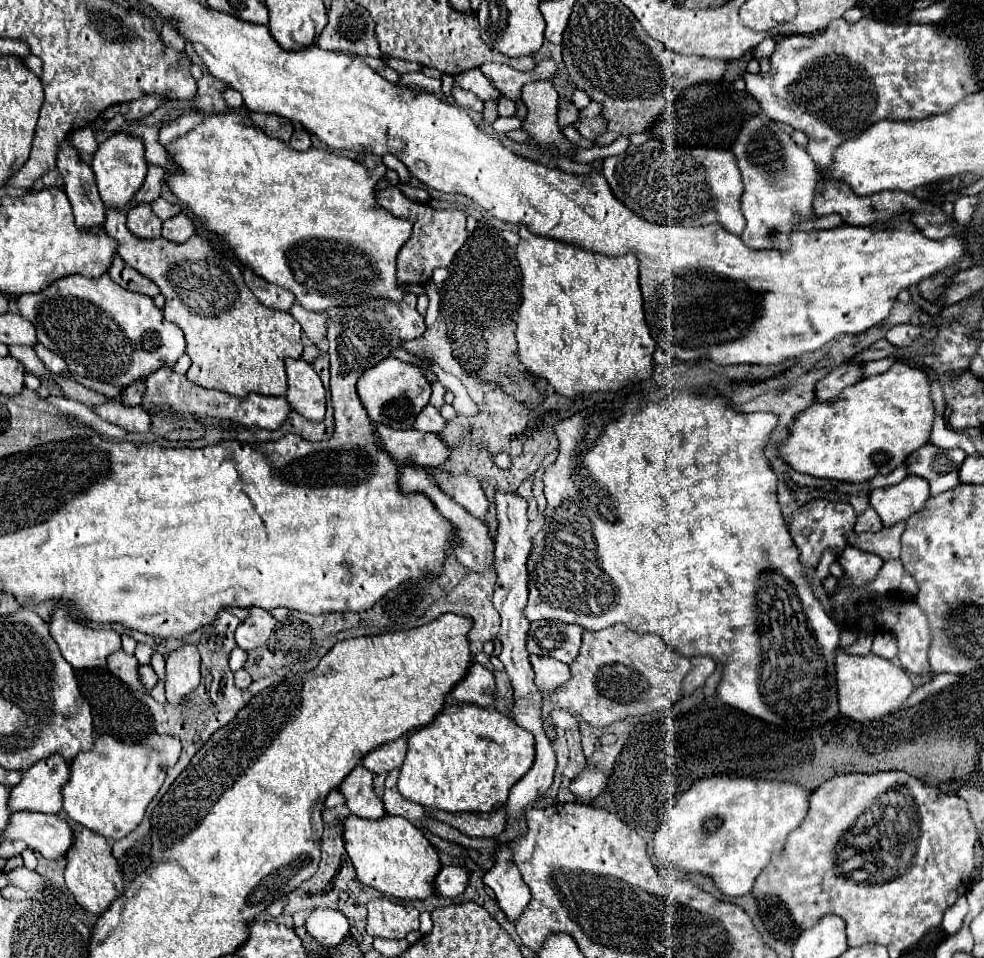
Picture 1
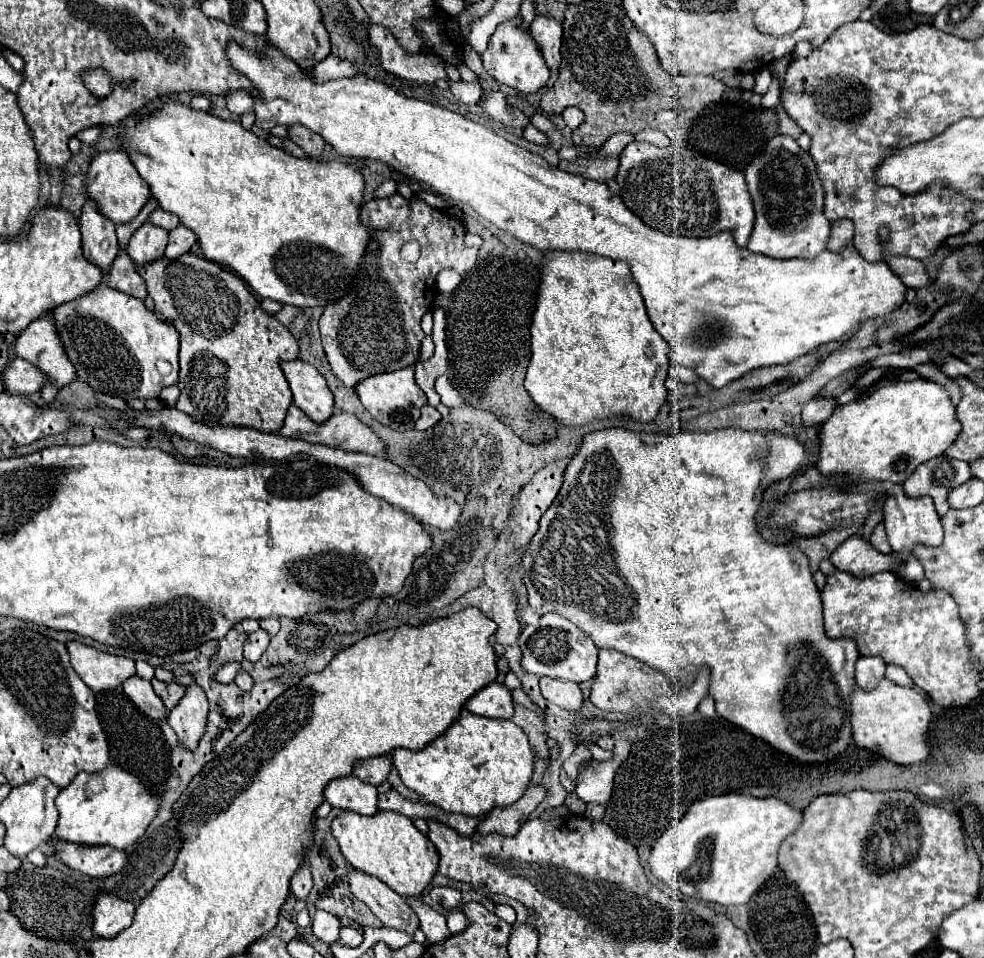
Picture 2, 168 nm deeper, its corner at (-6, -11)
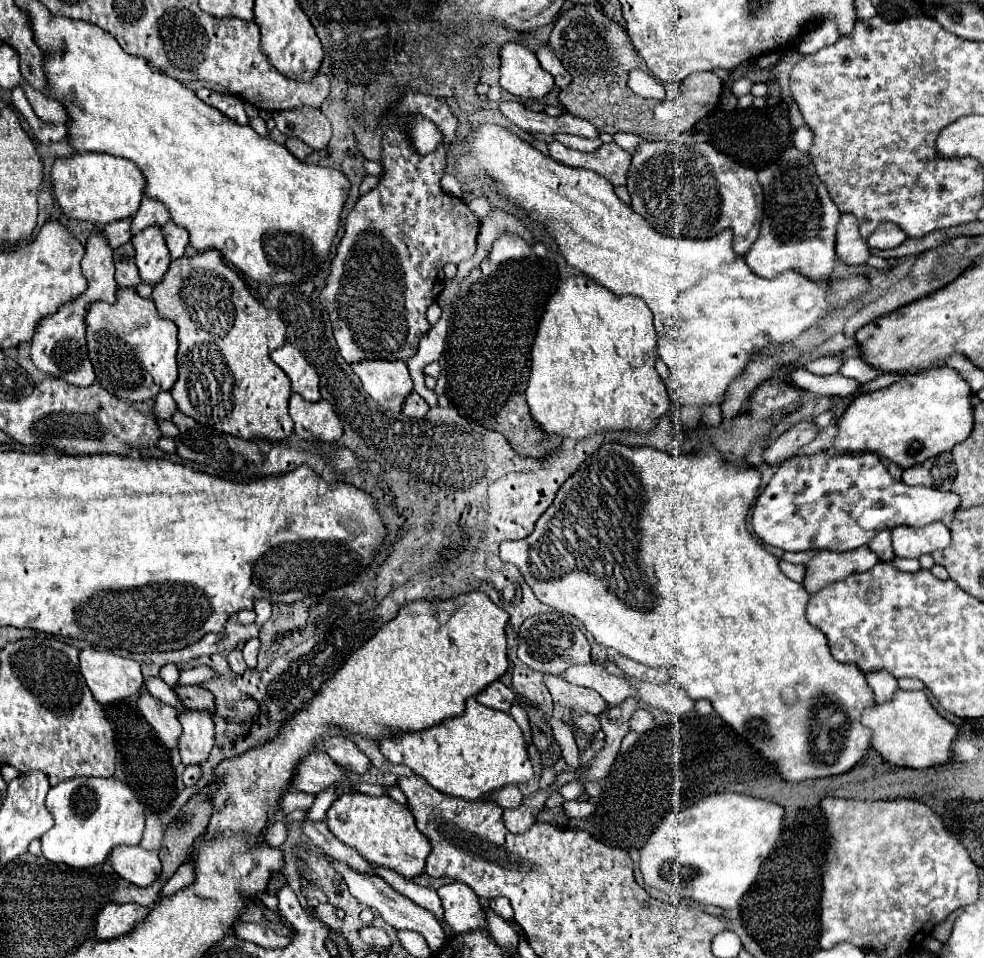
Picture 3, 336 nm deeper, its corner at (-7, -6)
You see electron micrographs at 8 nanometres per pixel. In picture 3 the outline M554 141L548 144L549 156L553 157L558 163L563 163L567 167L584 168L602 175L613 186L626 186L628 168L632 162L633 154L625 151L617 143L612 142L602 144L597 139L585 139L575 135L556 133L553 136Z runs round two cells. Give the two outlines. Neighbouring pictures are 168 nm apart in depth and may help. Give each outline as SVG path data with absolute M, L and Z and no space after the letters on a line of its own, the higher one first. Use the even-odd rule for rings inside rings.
M561 133L554 134L553 139L554 141L558 141L558 143L562 143L564 147L575 149L575 151L592 152L595 151L595 149L598 149L600 145L603 145L599 138L590 140L575 135Z
M558 141L548 144L549 156L567 167L584 168L602 175L613 186L626 186L628 168L633 154L617 143L600 145L592 152L575 151Z

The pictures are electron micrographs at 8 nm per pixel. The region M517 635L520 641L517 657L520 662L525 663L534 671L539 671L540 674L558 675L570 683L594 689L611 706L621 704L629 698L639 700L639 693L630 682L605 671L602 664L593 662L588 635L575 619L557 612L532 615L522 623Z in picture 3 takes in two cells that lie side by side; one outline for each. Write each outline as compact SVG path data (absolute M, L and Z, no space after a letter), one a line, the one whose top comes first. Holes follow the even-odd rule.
M548 612L528 617L517 631L519 645L517 657L520 662L539 671L540 674L554 674L561 676L568 669L578 665L592 664L591 646L583 626L557 612Z
M592 662L592 664L571 667L568 672L561 674L561 677L570 683L594 689L611 706L621 704L629 698L639 700L639 693L630 682L605 671L602 664Z

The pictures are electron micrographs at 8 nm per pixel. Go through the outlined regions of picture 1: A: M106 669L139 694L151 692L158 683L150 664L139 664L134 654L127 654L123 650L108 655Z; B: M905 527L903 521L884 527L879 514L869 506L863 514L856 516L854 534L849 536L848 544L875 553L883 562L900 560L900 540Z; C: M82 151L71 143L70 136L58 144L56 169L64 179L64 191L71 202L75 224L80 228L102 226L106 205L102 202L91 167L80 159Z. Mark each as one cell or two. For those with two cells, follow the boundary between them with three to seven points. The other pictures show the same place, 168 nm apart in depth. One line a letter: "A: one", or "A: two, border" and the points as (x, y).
A: two, border (140, 664), (137, 667), (136, 673), (139, 682), (146, 691)
B: two, border (883, 527), (876, 531), (854, 534)
C: one

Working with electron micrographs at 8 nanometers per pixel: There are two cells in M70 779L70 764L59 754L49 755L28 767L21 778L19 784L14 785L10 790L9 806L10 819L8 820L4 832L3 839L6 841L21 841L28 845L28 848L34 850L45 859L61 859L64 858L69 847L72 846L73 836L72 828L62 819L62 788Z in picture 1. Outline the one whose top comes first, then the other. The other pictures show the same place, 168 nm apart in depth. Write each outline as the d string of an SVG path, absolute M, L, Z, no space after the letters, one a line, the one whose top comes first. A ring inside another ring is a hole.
M59 754L49 755L28 767L19 784L10 790L11 813L35 811L62 813L62 788L70 779L70 764Z
M16 811L10 814L4 832L6 841L21 841L45 859L64 858L72 846L72 828L58 814Z

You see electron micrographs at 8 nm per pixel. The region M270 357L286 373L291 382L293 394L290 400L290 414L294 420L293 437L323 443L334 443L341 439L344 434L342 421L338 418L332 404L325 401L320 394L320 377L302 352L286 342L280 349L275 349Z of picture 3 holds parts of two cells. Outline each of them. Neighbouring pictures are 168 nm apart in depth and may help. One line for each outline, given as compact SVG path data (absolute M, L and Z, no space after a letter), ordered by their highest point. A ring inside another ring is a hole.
M286 342L280 349L275 349L270 357L286 373L293 393L301 395L306 401L321 401L320 377L296 346Z
M293 393L290 400L290 414L294 420L295 438L334 443L344 434L342 421L332 404L324 398L318 402L311 402Z

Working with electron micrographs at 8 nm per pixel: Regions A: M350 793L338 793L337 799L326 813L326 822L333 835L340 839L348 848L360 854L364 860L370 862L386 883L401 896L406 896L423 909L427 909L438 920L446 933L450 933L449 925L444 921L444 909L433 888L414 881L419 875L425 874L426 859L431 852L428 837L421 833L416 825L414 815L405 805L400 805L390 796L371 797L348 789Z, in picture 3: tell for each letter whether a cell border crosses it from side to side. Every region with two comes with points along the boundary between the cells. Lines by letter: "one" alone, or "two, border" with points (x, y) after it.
A: two, border (375, 867), (389, 868), (405, 879), (413, 880)

